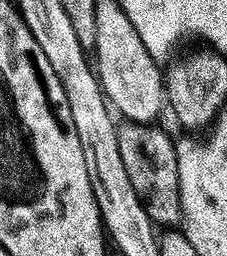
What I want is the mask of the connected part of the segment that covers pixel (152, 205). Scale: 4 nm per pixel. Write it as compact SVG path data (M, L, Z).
M122 123L118 134L119 151L123 156L124 169L140 202L158 229L173 230L183 221L183 202L179 190L179 158L177 144L161 126Z

